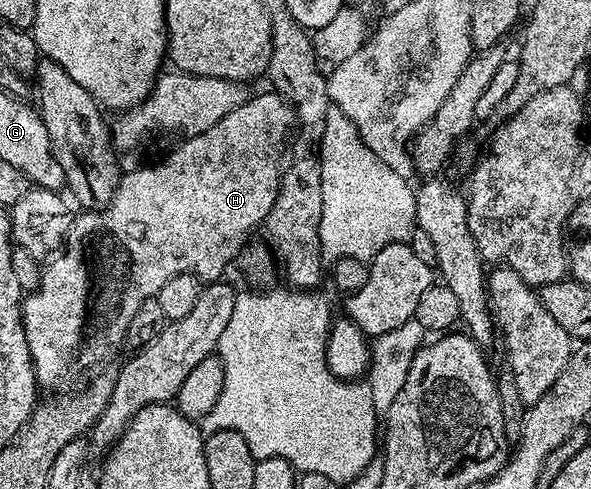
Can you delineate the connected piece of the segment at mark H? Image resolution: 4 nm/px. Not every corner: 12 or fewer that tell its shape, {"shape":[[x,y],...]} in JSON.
{"shape":[[252,94],[72,218],[21,304],[74,388],[277,201],[294,106]]}

